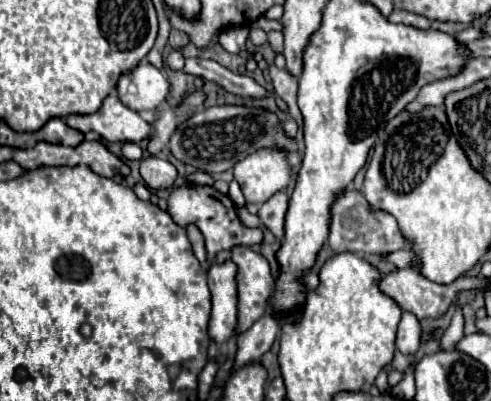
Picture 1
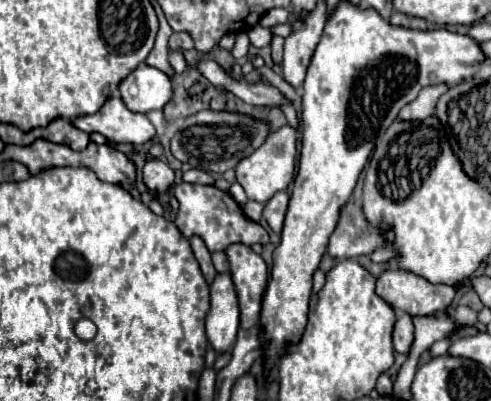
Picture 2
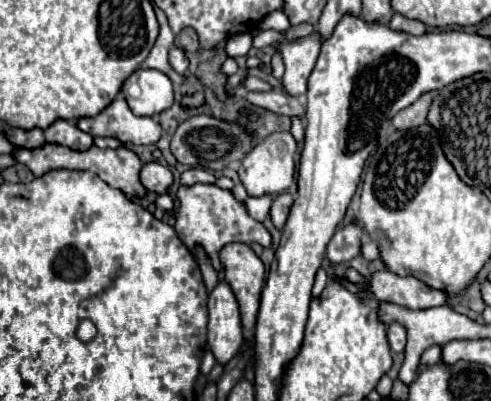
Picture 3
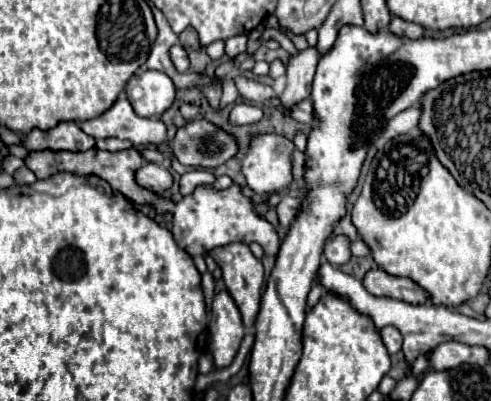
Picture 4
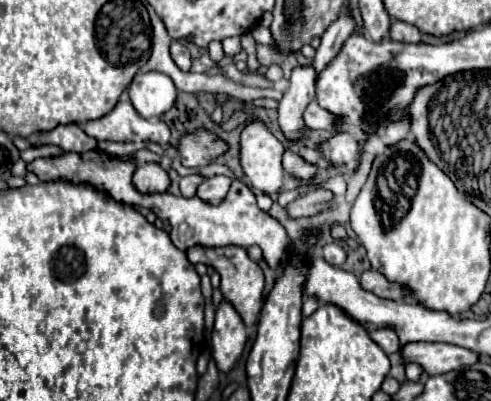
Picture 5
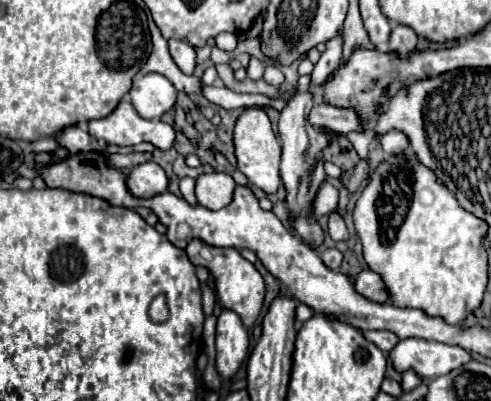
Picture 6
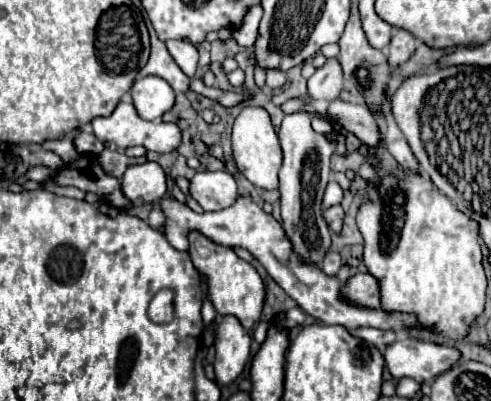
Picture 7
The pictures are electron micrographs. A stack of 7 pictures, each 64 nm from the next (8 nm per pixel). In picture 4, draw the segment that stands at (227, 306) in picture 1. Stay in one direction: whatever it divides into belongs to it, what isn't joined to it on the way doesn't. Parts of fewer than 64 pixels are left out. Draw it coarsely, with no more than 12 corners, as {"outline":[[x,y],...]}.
{"outline":[[212,298],[208,332],[216,368],[230,366],[244,338],[236,302]]}

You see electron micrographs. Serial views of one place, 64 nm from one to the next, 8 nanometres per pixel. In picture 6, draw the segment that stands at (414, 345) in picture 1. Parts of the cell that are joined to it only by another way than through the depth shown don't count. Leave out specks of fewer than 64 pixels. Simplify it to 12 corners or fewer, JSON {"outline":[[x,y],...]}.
{"outline":[[364,332],[384,354],[398,344],[394,332]]}

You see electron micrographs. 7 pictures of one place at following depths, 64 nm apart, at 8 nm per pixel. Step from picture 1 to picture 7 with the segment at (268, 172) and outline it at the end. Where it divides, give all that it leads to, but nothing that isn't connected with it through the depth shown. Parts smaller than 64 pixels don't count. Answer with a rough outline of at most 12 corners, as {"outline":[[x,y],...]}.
{"outline":[[272,126],[232,130],[238,170],[262,190],[278,188],[282,148]]}

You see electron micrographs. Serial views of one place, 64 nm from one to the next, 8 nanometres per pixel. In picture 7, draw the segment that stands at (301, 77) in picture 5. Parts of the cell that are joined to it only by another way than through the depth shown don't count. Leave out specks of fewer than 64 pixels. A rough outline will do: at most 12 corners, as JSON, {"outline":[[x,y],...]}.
{"outline":[[286,114],[282,226],[314,264],[330,250],[322,196],[336,140]]}

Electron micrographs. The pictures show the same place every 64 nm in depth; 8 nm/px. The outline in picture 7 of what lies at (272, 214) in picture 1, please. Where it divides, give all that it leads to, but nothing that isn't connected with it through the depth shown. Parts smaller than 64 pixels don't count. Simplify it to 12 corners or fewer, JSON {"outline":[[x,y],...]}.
{"outline":[[336,180],[326,186],[322,204],[340,204],[342,188]]}

